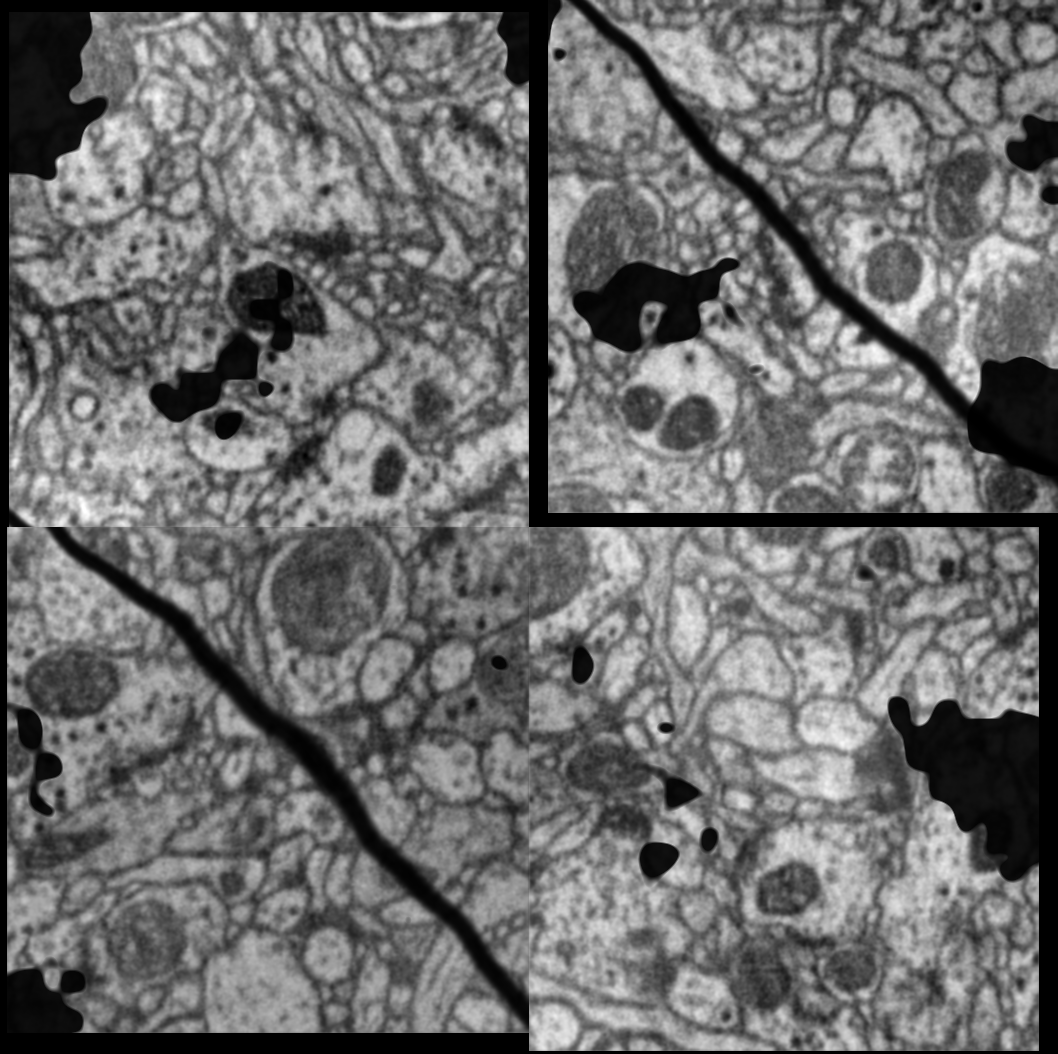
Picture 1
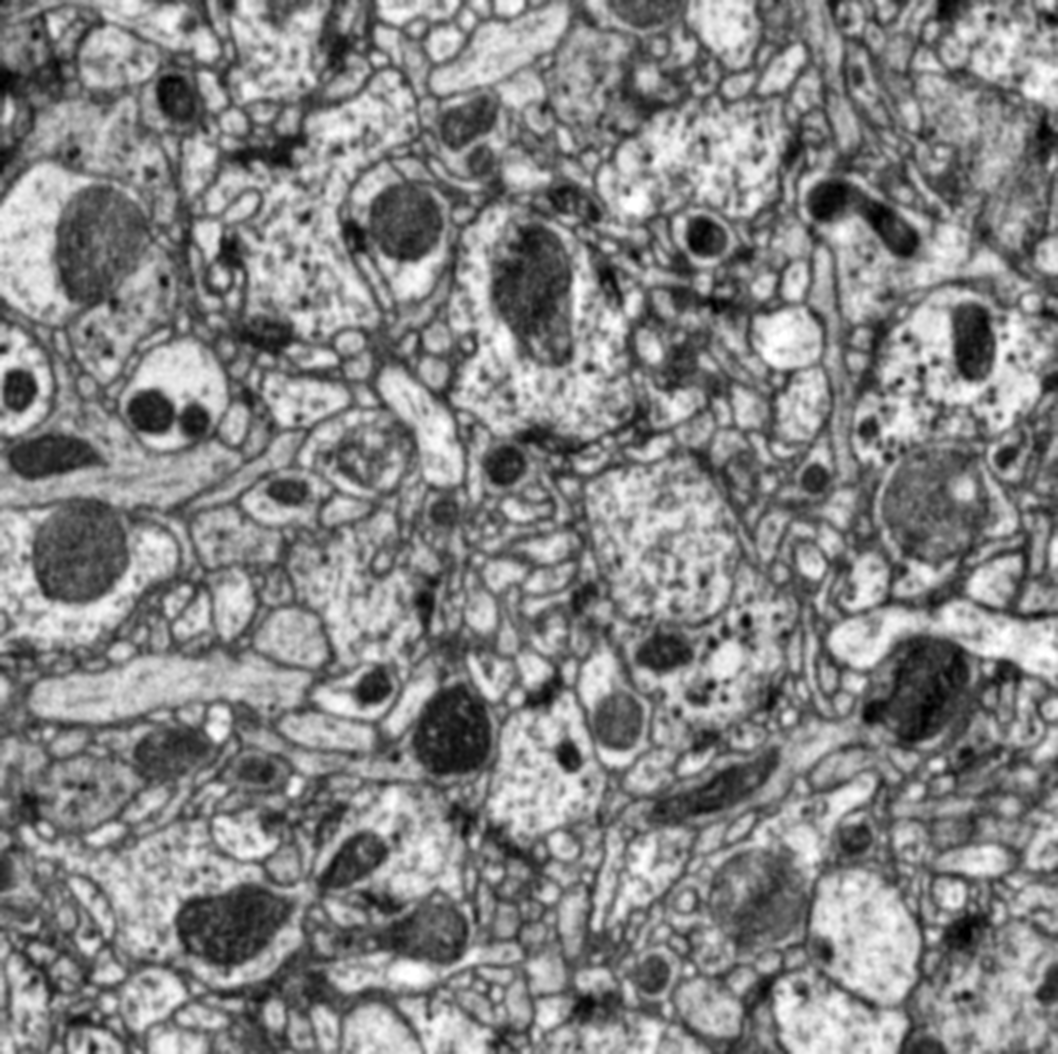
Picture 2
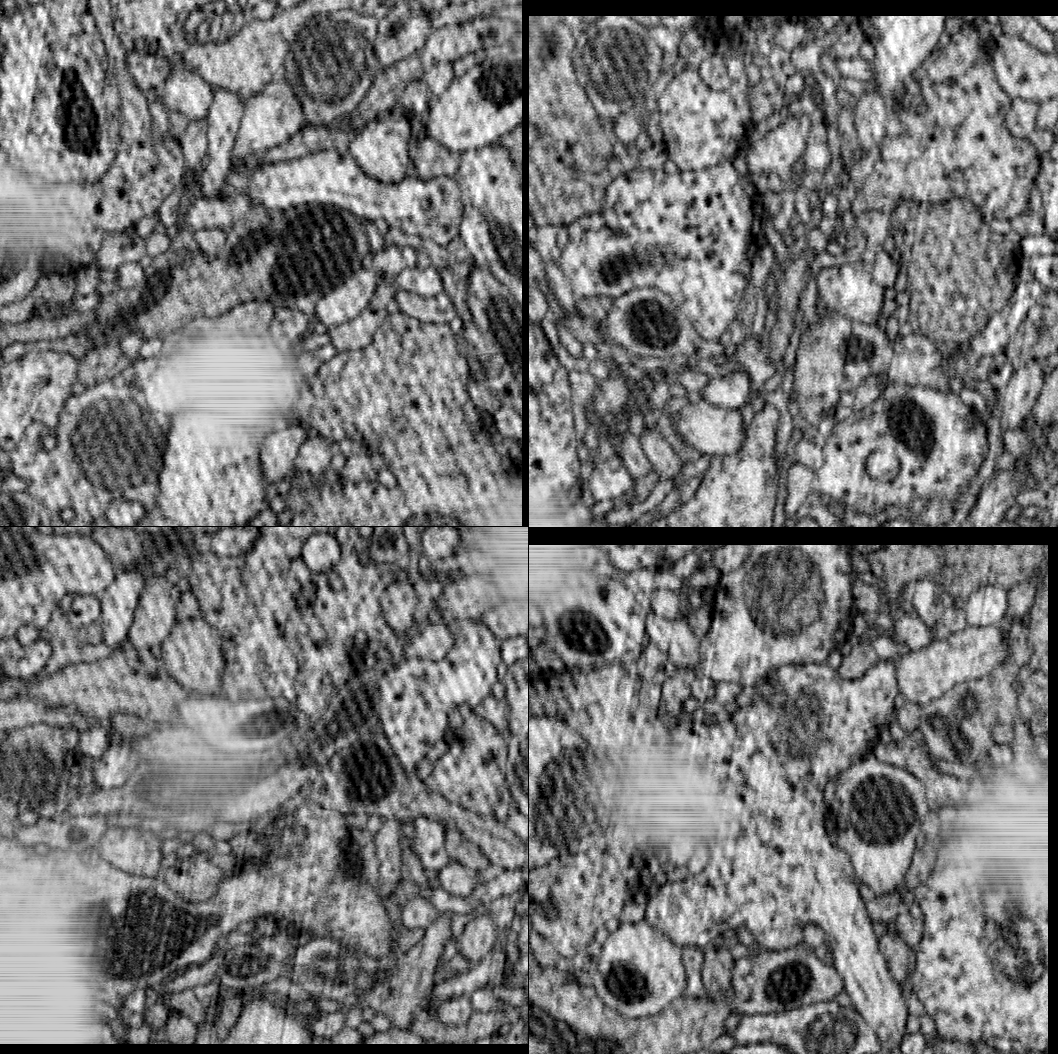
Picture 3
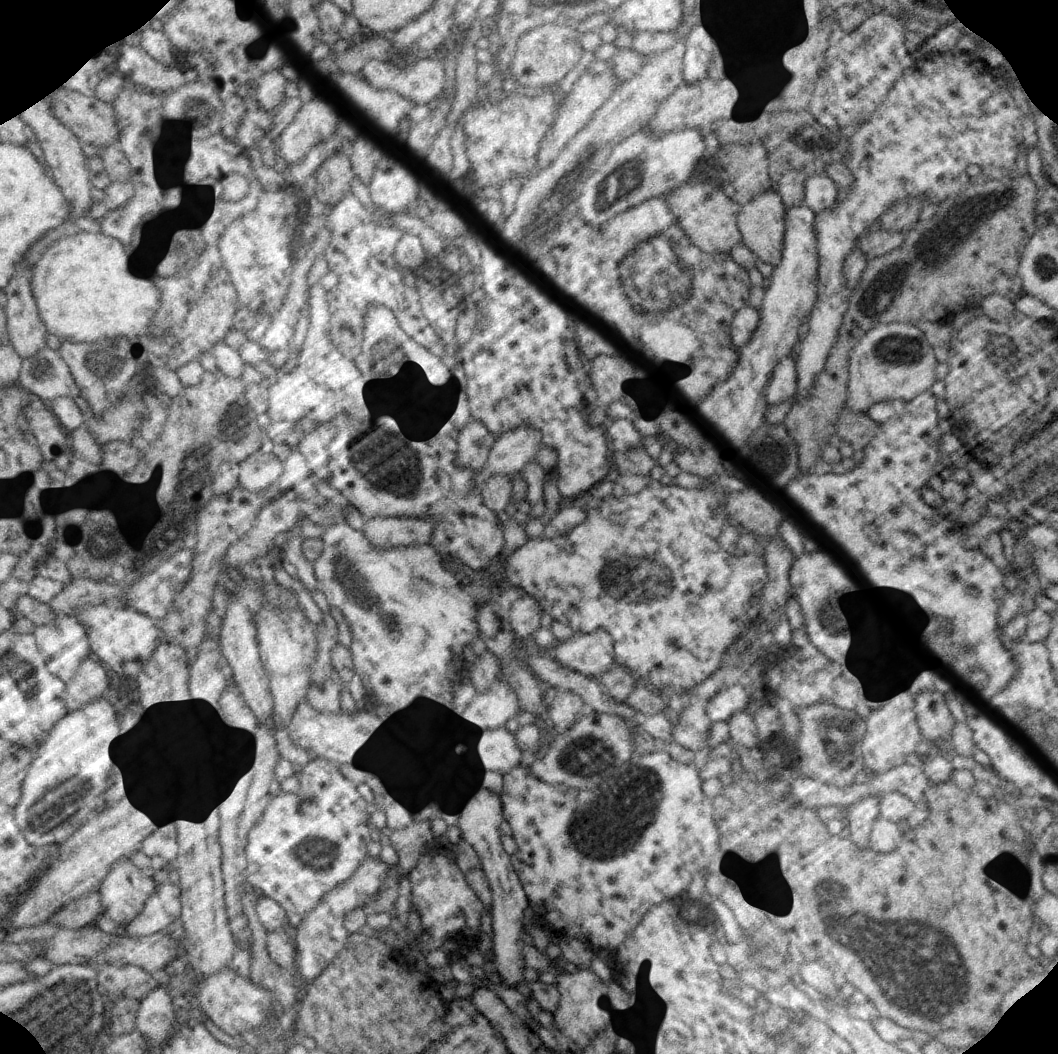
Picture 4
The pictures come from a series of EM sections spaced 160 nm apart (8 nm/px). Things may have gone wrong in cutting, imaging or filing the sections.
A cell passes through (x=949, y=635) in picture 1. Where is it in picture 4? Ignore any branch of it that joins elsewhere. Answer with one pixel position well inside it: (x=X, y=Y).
(x=474, y=443)

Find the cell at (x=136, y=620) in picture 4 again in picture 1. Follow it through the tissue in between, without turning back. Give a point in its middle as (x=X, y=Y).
(x=388, y=663)

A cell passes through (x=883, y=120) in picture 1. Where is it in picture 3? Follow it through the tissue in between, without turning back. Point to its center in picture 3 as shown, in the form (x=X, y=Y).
(x=755, y=787)

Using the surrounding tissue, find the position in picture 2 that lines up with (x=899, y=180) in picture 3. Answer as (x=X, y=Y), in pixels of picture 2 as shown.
(x=933, y=73)

